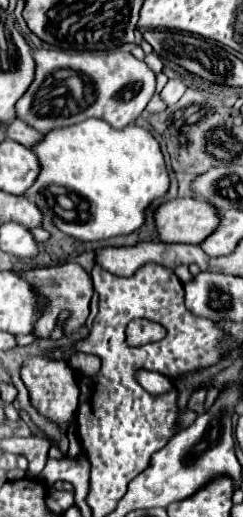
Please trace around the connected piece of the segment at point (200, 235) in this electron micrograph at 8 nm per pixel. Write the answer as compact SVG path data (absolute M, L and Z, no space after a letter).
M175 198L159 206L155 224L163 242L201 244L221 224L221 216L203 198Z

